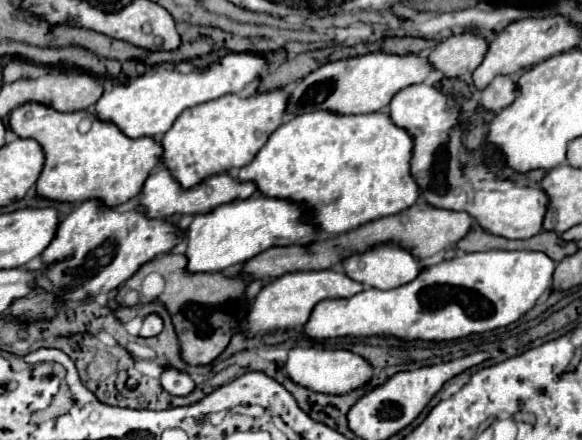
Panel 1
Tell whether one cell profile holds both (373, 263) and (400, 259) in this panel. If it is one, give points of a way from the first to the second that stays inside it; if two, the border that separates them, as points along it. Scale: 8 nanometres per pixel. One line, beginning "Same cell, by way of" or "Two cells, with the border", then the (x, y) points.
Same cell, by way of (388, 269)

